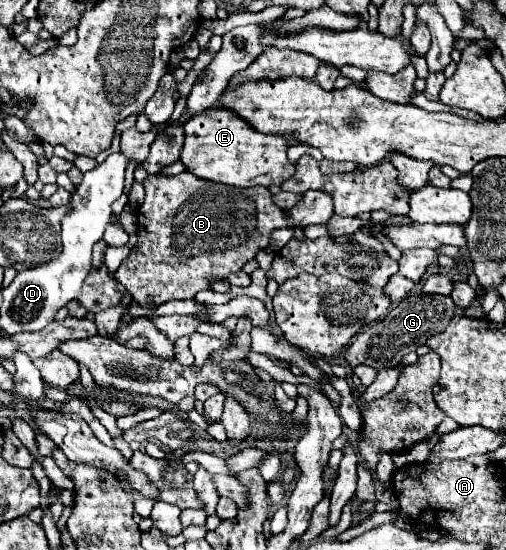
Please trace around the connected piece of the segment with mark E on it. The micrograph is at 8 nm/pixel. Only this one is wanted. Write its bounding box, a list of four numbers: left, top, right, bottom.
[179,110,295,188]

